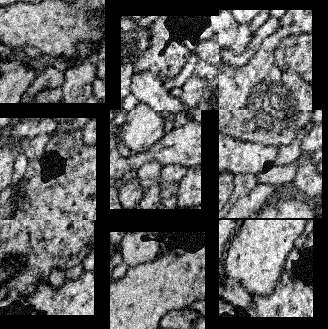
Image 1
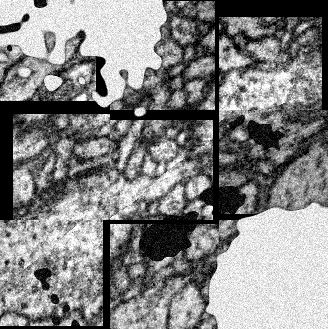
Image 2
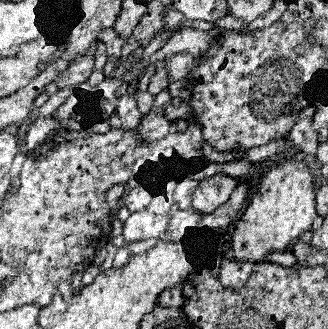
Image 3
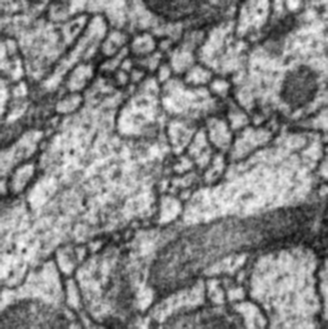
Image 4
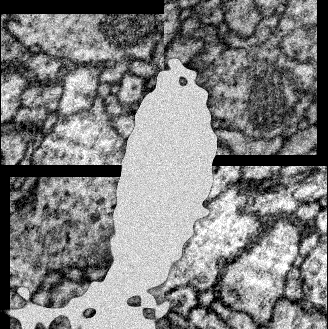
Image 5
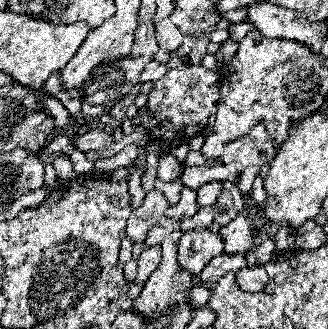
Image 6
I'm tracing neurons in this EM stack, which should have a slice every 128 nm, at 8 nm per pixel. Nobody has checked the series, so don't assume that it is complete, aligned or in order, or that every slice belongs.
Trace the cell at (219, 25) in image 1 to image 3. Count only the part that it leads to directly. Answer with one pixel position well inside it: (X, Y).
(247, 10)

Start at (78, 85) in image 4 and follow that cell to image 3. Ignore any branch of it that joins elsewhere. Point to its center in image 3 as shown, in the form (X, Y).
(80, 70)

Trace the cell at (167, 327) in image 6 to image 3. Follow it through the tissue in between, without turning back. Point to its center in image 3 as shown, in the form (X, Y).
(144, 225)

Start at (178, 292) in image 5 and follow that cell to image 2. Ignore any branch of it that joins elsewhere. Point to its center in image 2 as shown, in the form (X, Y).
(186, 308)

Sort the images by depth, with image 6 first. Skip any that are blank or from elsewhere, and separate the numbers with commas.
6, 2, 3, 1, 5, 4

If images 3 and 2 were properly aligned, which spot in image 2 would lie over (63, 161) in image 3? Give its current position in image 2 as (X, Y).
(80, 193)

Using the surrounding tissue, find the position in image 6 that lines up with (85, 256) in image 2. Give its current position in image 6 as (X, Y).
(94, 272)

